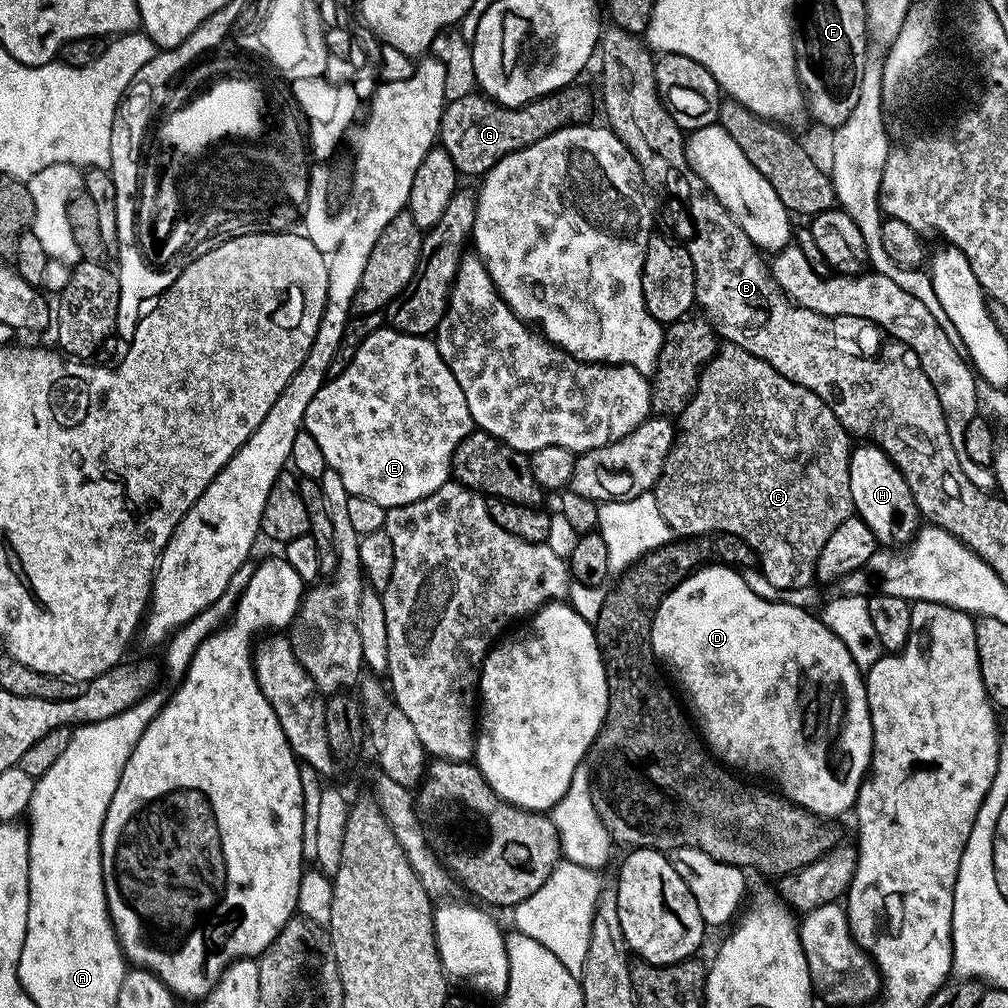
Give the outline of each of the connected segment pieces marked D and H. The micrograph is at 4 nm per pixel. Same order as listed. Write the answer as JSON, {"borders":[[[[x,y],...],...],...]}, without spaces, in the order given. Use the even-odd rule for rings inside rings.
{"borders":[[[[722,562],[708,563],[685,576],[658,606],[656,616],[652,620],[652,652],[657,661],[672,671],[678,692],[688,692],[688,696],[692,696],[692,708],[696,708],[696,716],[700,716],[700,724],[704,724],[708,740],[716,744],[716,752],[724,752],[724,756],[732,756],[746,765],[760,764],[766,769],[769,777],[776,776],[777,782],[780,783],[779,791],[787,799],[793,804],[799,804],[807,812],[813,812],[815,816],[833,818],[832,816],[840,816],[843,812],[851,813],[856,796],[860,793],[860,786],[864,783],[872,763],[872,723],[862,671],[850,656],[850,651],[831,629],[823,624],[819,615],[811,616],[806,609],[799,608],[796,604],[779,604],[776,598],[759,597],[750,590],[743,575],[735,567]]],[[[864,442],[861,445],[861,448],[853,447],[850,452],[850,494],[855,515],[862,517],[866,526],[870,526],[870,530],[881,545],[907,545],[922,524],[922,517],[914,502],[914,494],[910,494],[910,486],[906,486],[906,478],[902,478],[895,462],[882,449],[871,442]]]]}

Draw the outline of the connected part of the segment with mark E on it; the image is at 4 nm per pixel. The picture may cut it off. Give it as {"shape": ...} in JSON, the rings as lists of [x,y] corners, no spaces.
{"shape":[[[385,326],[374,334],[370,334],[370,338],[366,338],[366,342],[362,342],[362,346],[358,346],[350,366],[346,366],[346,370],[342,370],[342,374],[325,380],[324,385],[318,390],[318,394],[314,394],[314,398],[310,398],[310,406],[306,406],[303,429],[309,432],[315,442],[318,442],[327,467],[333,468],[338,474],[338,478],[342,478],[342,486],[346,486],[349,496],[370,498],[370,502],[378,502],[378,506],[387,510],[406,506],[410,502],[418,502],[430,494],[434,494],[434,490],[449,483],[454,450],[458,450],[458,446],[472,433],[474,425],[470,418],[470,406],[466,406],[466,394],[462,394],[462,386],[458,386],[458,378],[454,378],[454,374],[450,370],[450,366],[446,366],[442,354],[438,354],[435,339],[402,334]]]}

